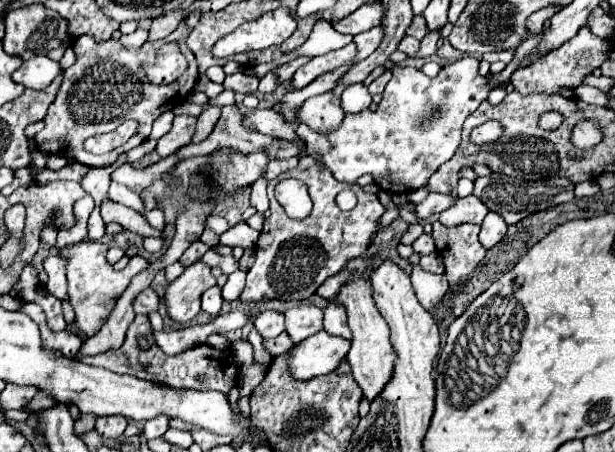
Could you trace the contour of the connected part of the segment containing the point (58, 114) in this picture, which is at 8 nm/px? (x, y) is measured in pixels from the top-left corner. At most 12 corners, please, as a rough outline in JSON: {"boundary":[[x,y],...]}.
{"boundary":[[73,40],[77,60],[39,134],[105,134],[133,118],[135,148],[189,80],[149,84],[159,44]]}

